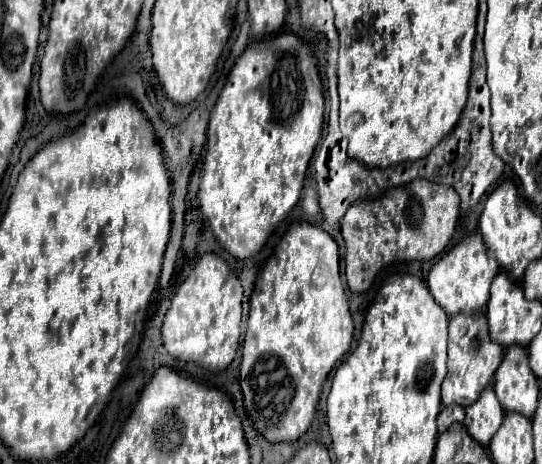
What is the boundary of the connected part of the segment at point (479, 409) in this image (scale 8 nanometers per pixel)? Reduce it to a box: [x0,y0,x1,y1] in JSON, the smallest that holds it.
[465,388,505,446]

